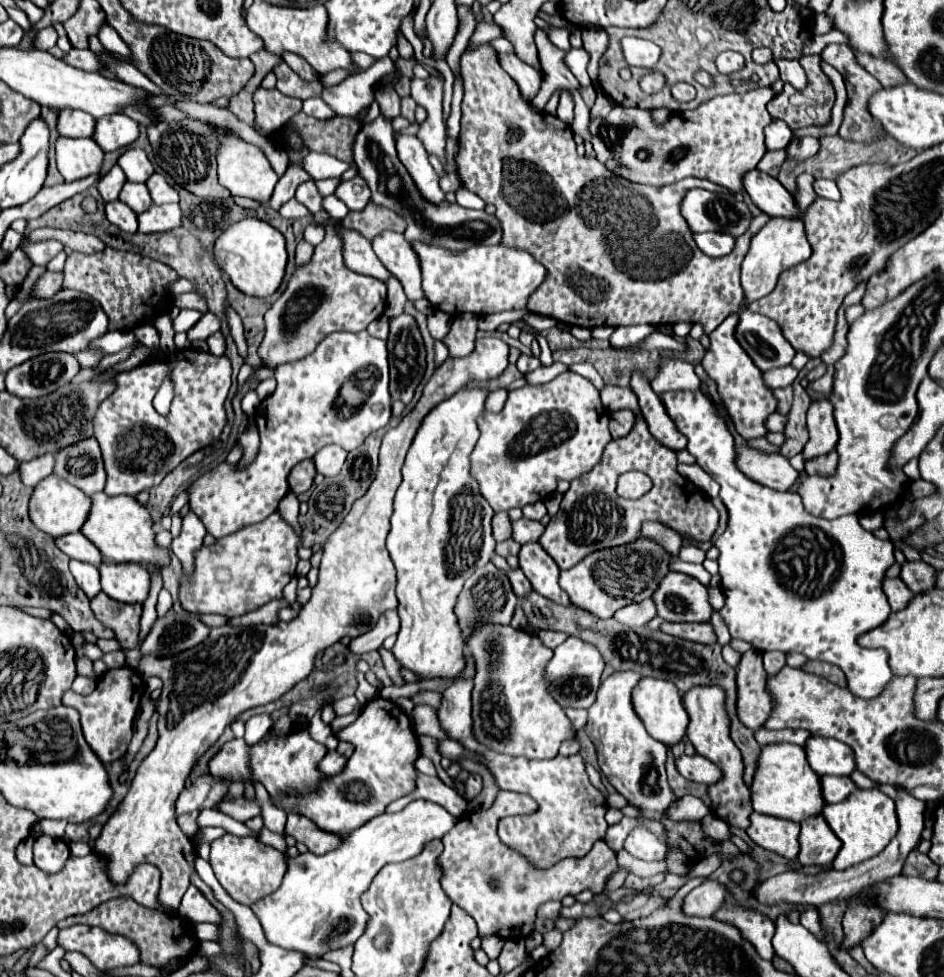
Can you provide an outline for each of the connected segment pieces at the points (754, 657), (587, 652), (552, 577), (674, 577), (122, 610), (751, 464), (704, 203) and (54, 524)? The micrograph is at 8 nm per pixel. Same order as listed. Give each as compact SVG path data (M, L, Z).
M750 649L742 655L736 665L738 681L738 701L736 713L742 725L748 729L760 729L772 711L772 699L766 691L766 671L760 661L760 653Z
M568 637L562 645L554 649L554 655L546 665L544 677L548 681L550 695L554 697L554 701L558 701L558 705L562 705L562 709L568 707L588 709L596 699L602 669L604 669L602 655L598 653L598 649L594 649L594 645L586 641L578 641L578 637Z
M526 543L520 547L518 567L528 577L536 593L554 603L568 605L568 595L558 585L560 569L540 543Z
M668 573L652 597L664 621L704 623L712 615L708 589L684 573Z
M100 593L92 599L92 611L102 625L110 627L116 633L116 639L122 643L122 647L138 647L142 605L126 605L106 597L106 593Z
M732 421L729 422L728 429L735 439L736 465L744 475L774 491L788 491L796 483L798 473L792 469L786 457L766 455L756 449L750 449L736 432Z
M690 189L680 203L680 211L692 233L720 231L720 233L728 233L732 237L740 237L748 229L750 219L752 219L746 205L736 203L730 193L712 193L712 191L704 191L704 189Z
M50 475L34 487L28 509L30 509L30 519L38 529L42 529L52 537L60 537L80 531L90 511L90 499L78 487L70 485L68 481L62 481L58 475Z

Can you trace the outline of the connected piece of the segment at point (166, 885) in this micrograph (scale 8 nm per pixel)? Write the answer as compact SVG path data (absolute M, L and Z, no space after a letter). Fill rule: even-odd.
M484 337L476 339L476 349L464 357L464 359L446 359L430 377L426 383L420 401L416 407L398 423L398 427L390 429L380 447L380 465L376 471L376 477L366 491L366 495L352 505L352 511L346 515L344 523L328 537L324 545L324 555L320 563L320 579L318 585L312 591L310 601L300 609L298 617L290 623L278 623L278 625L252 625L252 627L230 627L222 625L210 631L210 637L202 641L202 645L196 645L194 649L188 649L186 653L176 653L174 657L150 657L144 655L140 661L138 671L140 673L154 673L164 681L164 689L160 699L156 701L156 711L160 715L158 719L158 743L152 749L152 753L140 763L136 777L130 783L128 795L118 805L118 809L112 813L112 817L102 827L100 837L96 839L92 851L106 861L106 875L110 877L110 883L124 885L134 871L134 867L142 863L152 863L160 869L160 901L162 905L176 909L180 907L182 895L186 893L190 885L190 873L194 871L194 843L186 839L186 835L176 825L176 817L170 817L170 811L174 811L176 799L190 775L192 765L196 759L220 737L226 725L230 725L238 713L256 707L266 705L282 697L288 689L292 689L300 679L304 679L312 667L314 657L318 651L330 647L332 643L340 641L342 637L358 637L366 633L370 627L376 625L378 617L386 611L392 611L398 607L398 599L394 593L396 587L396 569L392 565L392 559L386 551L386 535L390 531L390 517L392 517L392 503L394 493L402 481L400 469L404 465L404 457L412 445L412 439L422 423L422 419L444 399L458 393L462 387L466 387L472 381L486 381L502 375L502 371L508 367L508 353L510 347L496 337Z

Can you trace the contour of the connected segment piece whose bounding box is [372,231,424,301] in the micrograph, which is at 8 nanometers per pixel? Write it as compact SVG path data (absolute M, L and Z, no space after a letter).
M386 231L372 241L372 249L384 267L402 283L402 289L408 299L424 299L422 293L422 275L418 257L412 251L410 243L404 239L402 233Z

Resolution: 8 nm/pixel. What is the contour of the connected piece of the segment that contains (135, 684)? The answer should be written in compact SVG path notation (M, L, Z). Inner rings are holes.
M120 667L106 671L98 679L98 685L90 695L78 695L74 691L68 691L62 697L64 705L78 709L86 743L90 745L90 749L94 749L94 753L98 753L100 761L116 761L120 759L120 755L124 755L133 736L134 718L140 705L142 691L142 677L130 667Z

